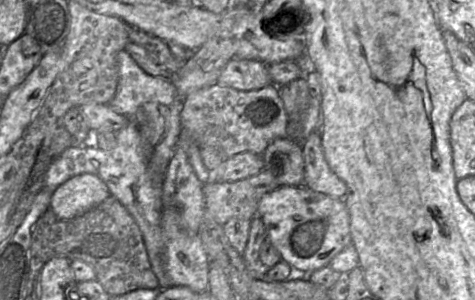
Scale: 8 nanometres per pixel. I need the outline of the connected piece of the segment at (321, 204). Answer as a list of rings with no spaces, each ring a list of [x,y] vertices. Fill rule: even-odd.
[[[282,185],[264,194],[256,215],[265,225],[267,240],[294,272],[311,273],[323,268],[351,244],[350,215],[343,198],[334,198],[304,185]]]

